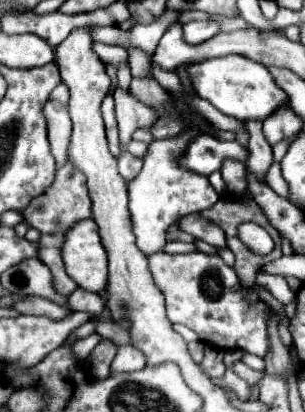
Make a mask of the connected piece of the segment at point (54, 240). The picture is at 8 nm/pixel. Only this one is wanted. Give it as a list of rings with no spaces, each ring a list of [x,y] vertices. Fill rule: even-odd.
[[[67,161],[65,167],[61,167],[55,175],[53,185],[41,195],[35,197],[25,209],[23,209],[23,217],[25,221],[41,231],[41,239],[39,239],[39,259],[51,269],[53,273],[53,285],[55,291],[63,297],[69,297],[75,289],[77,283],[65,273],[65,265],[61,261],[61,243],[63,243],[63,235],[65,231],[81,219],[91,217],[91,201],[89,201],[89,191],[87,191],[87,183],[85,183],[85,175],[71,163]]]

